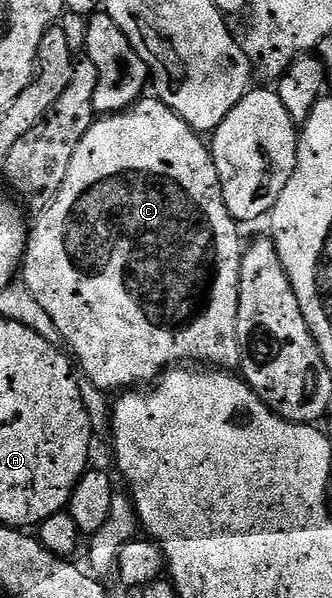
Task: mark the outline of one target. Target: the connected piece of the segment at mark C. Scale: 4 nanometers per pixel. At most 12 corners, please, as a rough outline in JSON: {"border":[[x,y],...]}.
{"border":[[157,97],[94,121],[20,278],[91,387],[234,368],[240,226]]}

